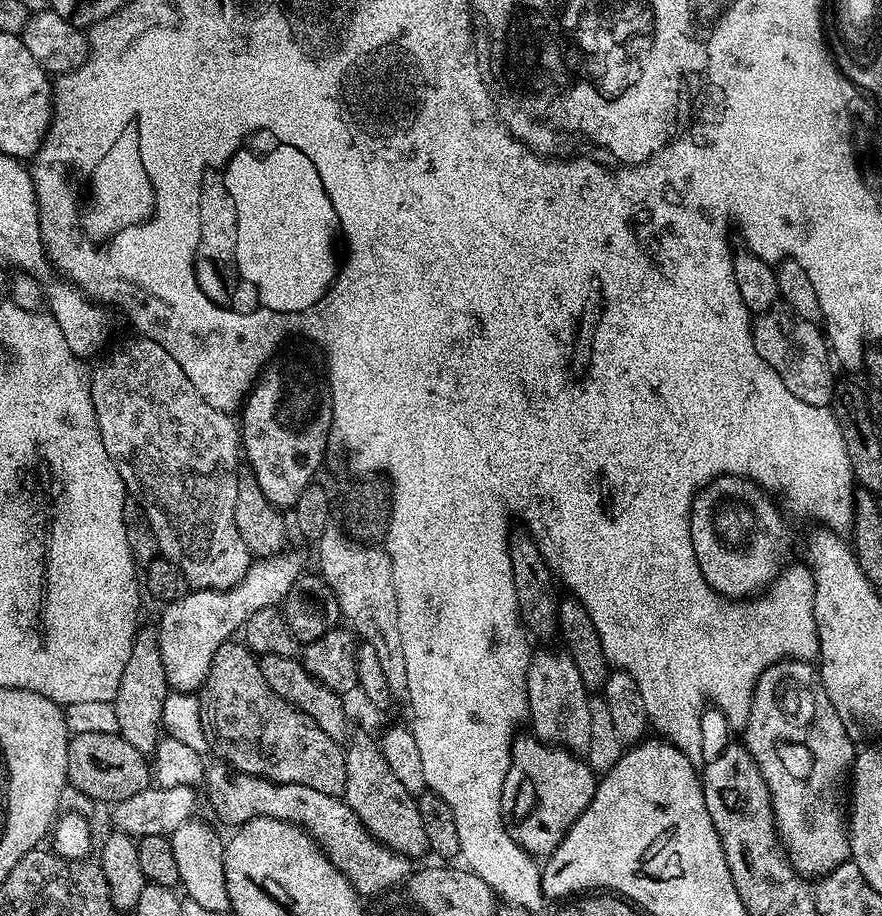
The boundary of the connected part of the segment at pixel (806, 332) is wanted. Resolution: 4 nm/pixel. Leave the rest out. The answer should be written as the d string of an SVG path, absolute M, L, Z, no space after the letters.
M777 306L759 313L750 327L754 350L758 350L758 354L762 354L764 361L776 371L778 378L786 382L786 390L790 390L794 398L819 408L827 408L833 403L838 381L832 377L830 344L825 333L813 321L802 319L787 307Z

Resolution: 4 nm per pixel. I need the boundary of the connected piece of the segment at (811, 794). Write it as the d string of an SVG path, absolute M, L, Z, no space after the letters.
M780 660L776 663L774 675L776 681L772 688L765 682L756 685L748 722L742 729L742 743L754 758L770 790L776 835L780 837L788 863L805 878L819 878L834 871L850 856L850 773L858 748L852 745L855 743L846 726L842 726L842 718L838 718L838 710L834 710L834 702L830 702L830 694L826 694L820 669L815 663Z

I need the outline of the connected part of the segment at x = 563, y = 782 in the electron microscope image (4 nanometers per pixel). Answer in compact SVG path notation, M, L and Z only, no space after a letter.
M531 734L517 735L499 802L510 838L533 857L551 856L586 806L590 806L597 783L597 773L579 755L554 744L543 744Z

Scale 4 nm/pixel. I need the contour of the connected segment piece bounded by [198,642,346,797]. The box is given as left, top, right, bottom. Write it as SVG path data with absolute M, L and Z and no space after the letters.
M229 642L218 646L218 650L214 654L214 662L210 662L210 674L206 674L204 687L199 689L198 695L200 698L200 713L202 714L202 730L206 734L206 742L211 755L216 755L213 757L219 758L223 763L238 769L240 772L249 772L251 776L264 776L267 780L273 780L275 784L310 786L310 790L318 790L318 794L343 797L346 790L344 748L334 738L330 738L330 734L326 734L326 730L321 730L318 722L314 722L314 718L310 718L304 712L300 712L290 702L278 698L278 694L274 694L274 690L270 690L270 682L266 682L266 678L262 678L259 659L248 649L247 644L243 642Z

